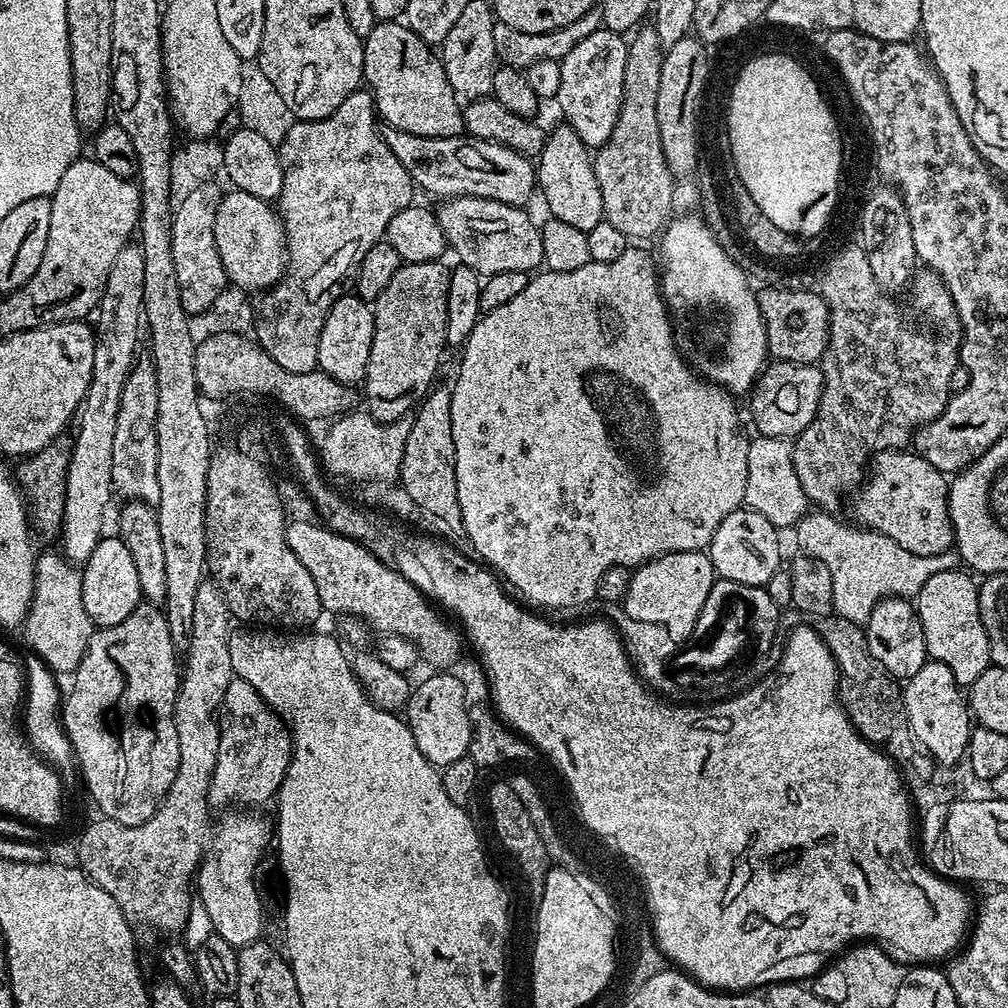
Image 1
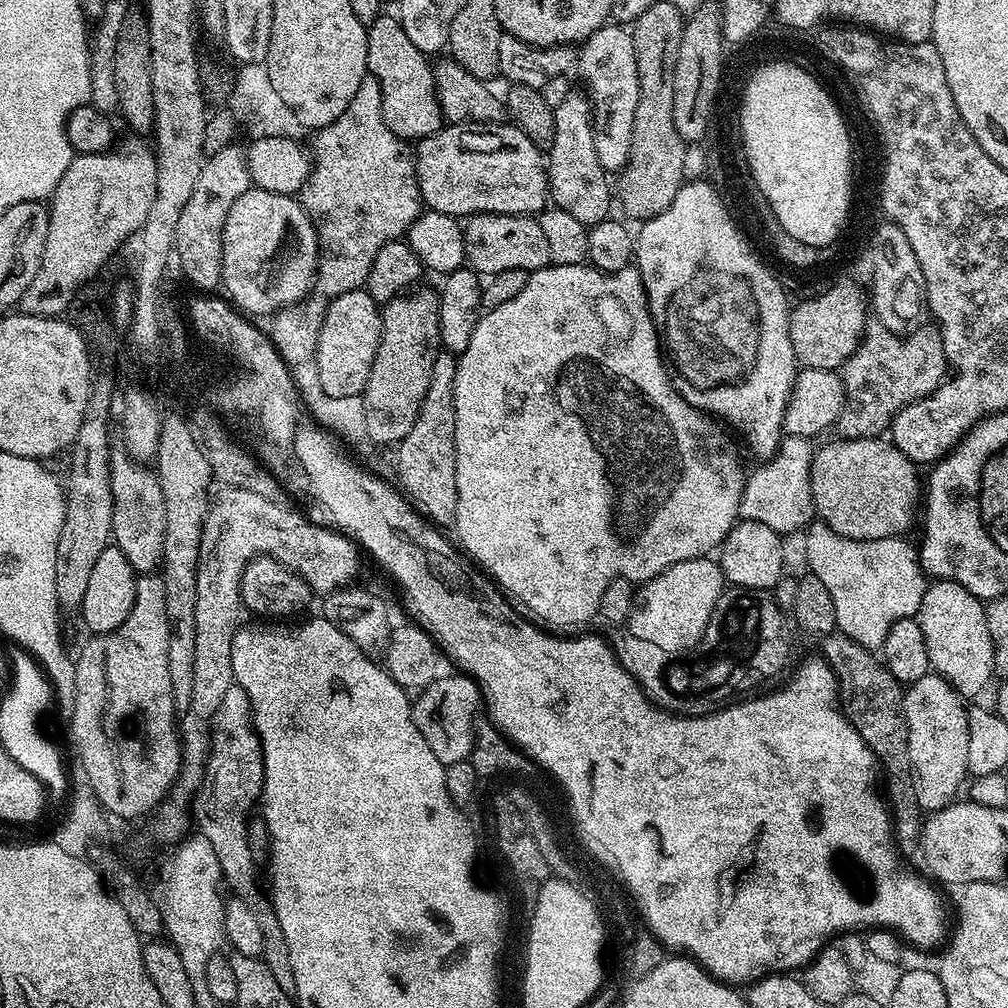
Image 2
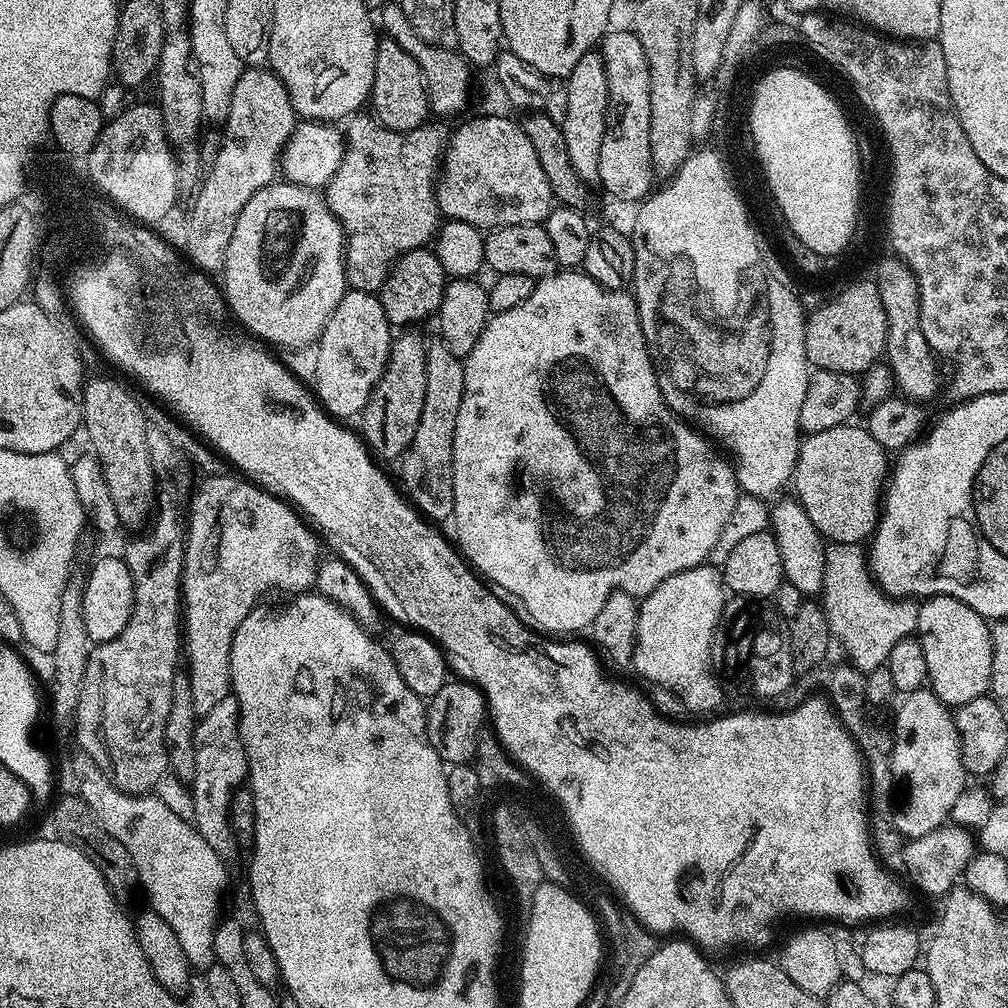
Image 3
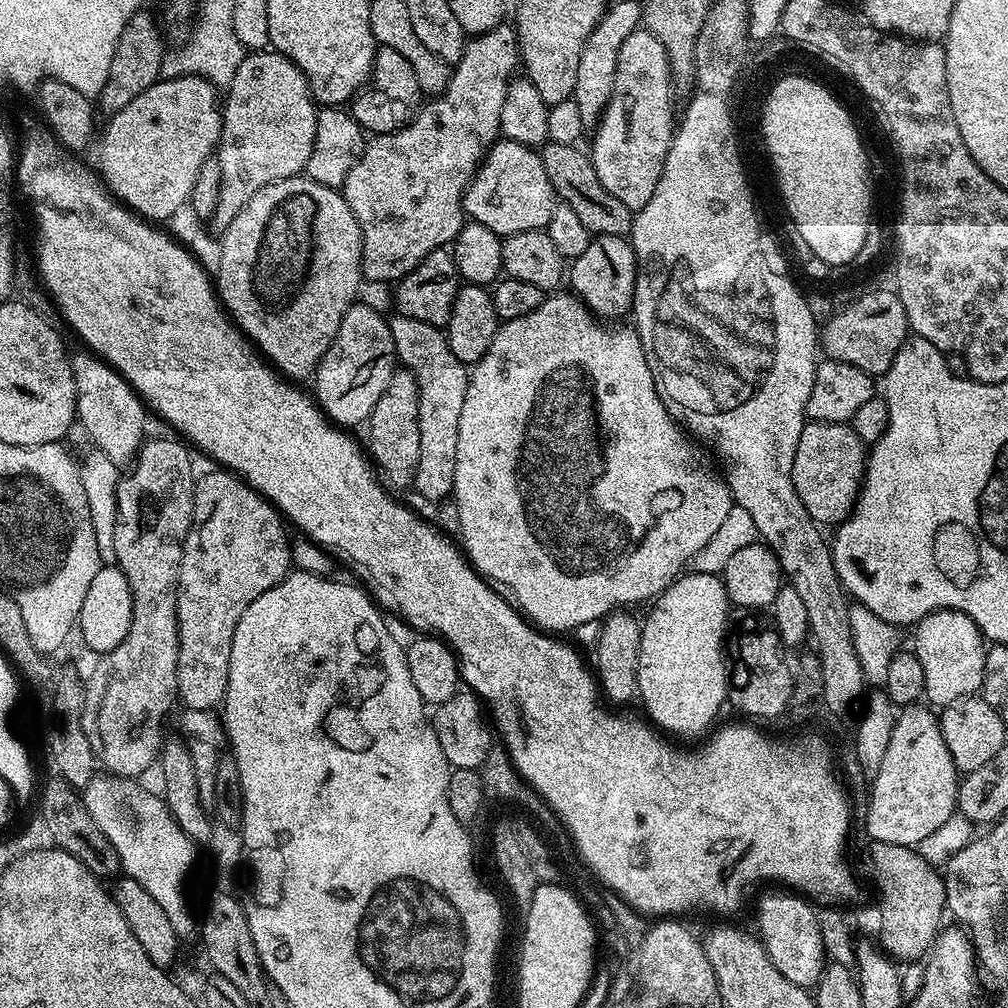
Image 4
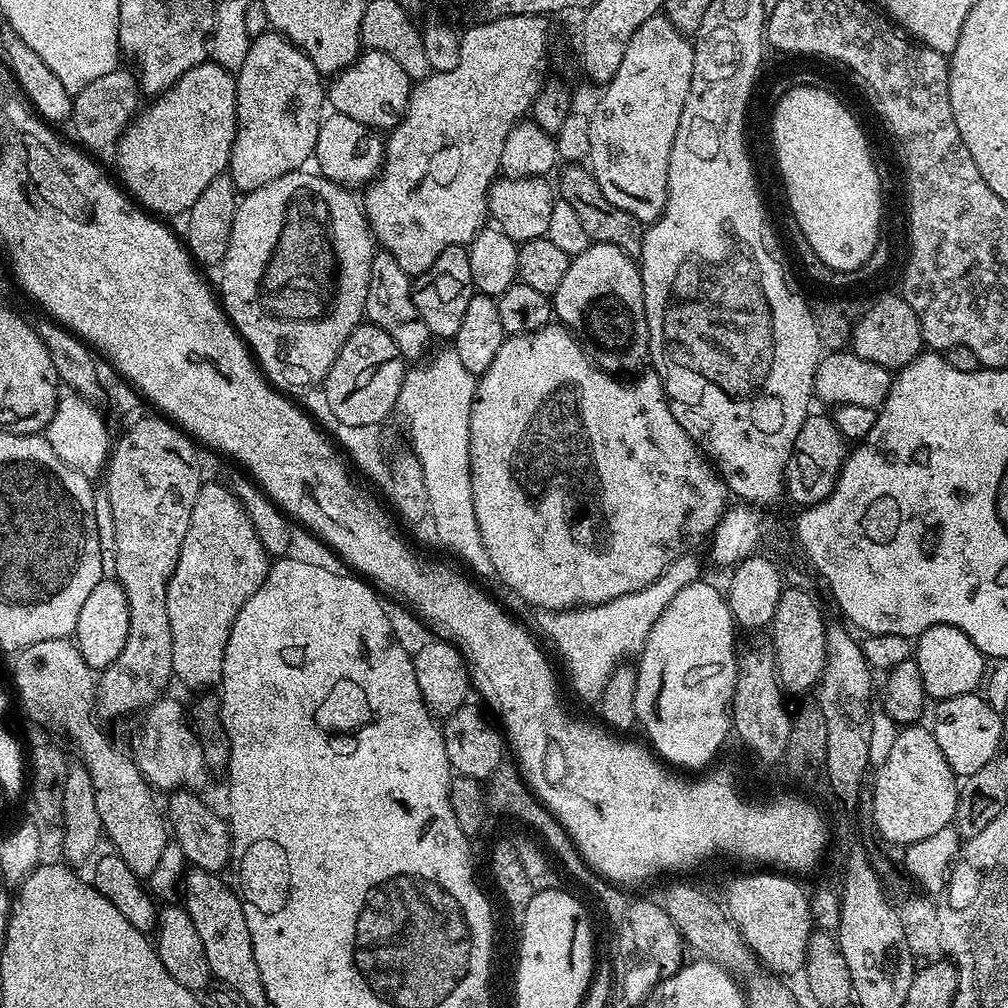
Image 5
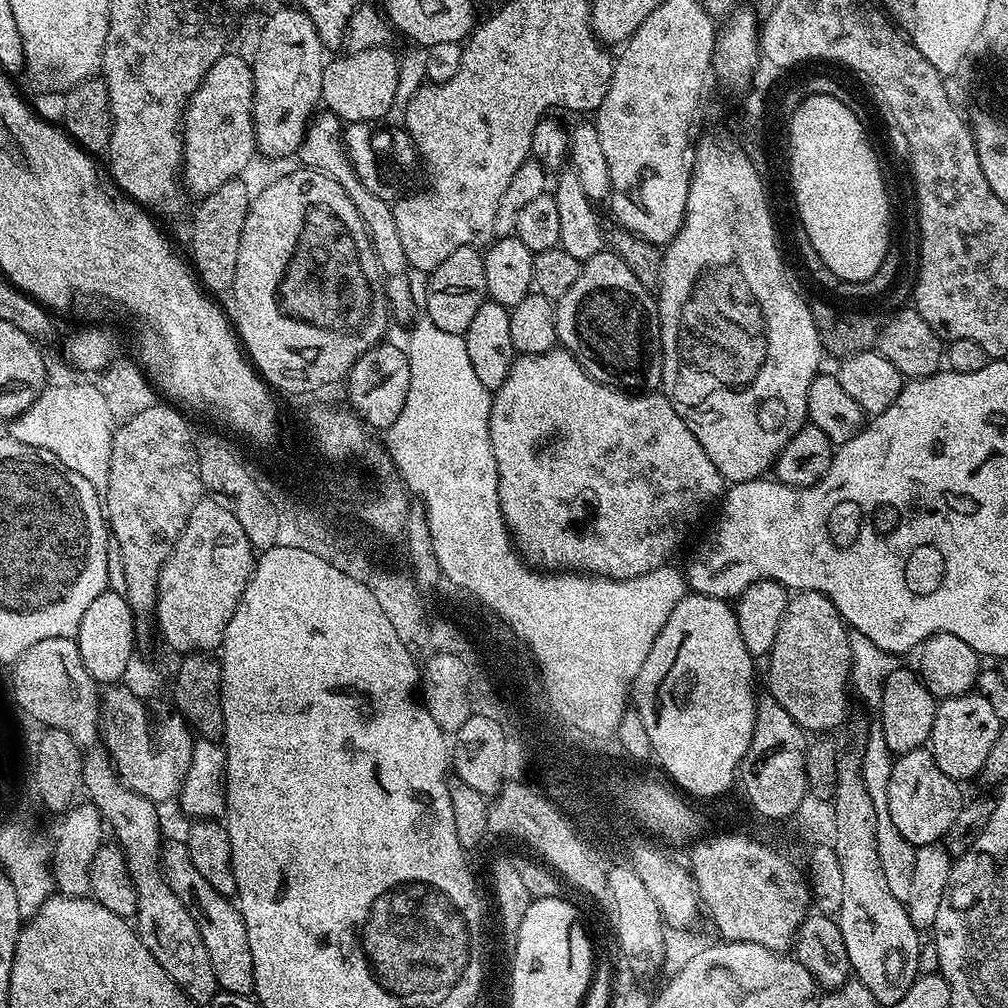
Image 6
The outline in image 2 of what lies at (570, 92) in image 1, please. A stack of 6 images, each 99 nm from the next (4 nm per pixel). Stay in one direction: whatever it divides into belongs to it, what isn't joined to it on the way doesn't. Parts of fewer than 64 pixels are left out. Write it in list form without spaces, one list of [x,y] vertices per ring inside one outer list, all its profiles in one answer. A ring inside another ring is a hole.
[[[609,22],[590,34],[578,48],[579,72],[592,102],[594,150],[598,153],[598,162],[602,162],[605,172],[619,173],[628,161],[634,134],[634,110],[638,110],[638,62],[634,62],[631,31],[619,23]]]

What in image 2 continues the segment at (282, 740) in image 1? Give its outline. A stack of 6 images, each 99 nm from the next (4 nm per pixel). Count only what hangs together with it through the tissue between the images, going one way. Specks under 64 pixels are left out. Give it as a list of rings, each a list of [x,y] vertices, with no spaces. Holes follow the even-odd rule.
[[[232,683],[230,690],[222,698],[218,710],[214,710],[212,719],[212,741],[208,746],[208,767],[204,774],[204,783],[197,790],[190,804],[190,816],[199,835],[210,842],[218,856],[223,883],[231,895],[250,910],[261,929],[263,954],[261,959],[277,981],[277,985],[287,996],[295,997],[294,974],[290,965],[290,950],[286,947],[282,926],[274,913],[271,897],[264,893],[256,881],[258,858],[248,845],[248,811],[257,807],[260,791],[264,785],[264,759],[260,749],[260,739],[252,727],[252,707],[246,690],[238,683]]]

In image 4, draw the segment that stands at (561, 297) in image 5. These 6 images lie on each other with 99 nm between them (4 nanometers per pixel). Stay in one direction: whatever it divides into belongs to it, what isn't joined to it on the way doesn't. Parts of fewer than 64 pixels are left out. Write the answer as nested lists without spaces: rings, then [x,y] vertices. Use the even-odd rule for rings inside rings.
[[[596,236],[586,246],[581,256],[575,257],[570,264],[571,291],[597,317],[625,316],[632,311],[634,286],[636,285],[636,255],[631,243],[623,236]]]

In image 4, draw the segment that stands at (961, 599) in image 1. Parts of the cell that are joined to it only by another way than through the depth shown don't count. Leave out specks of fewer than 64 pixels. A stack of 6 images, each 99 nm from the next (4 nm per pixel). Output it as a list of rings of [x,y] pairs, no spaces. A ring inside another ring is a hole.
[[[939,608],[922,618],[914,632],[914,651],[918,662],[922,662],[924,696],[929,705],[947,706],[979,693],[982,670],[986,666],[986,641],[980,627],[969,616],[956,608]]]

